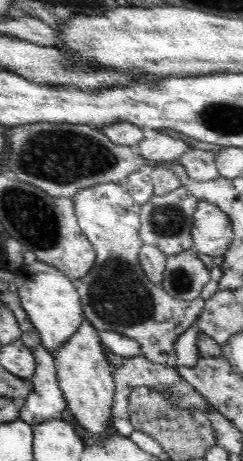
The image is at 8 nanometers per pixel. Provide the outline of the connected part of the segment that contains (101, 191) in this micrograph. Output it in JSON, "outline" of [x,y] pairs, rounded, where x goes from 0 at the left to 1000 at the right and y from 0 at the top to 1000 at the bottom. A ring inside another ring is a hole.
{"outline":[[[428,397],[370,410],[325,414],[296,427],[309,440],[317,482],[333,501],[366,518],[395,542],[399,562],[362,597],[300,612],[333,644],[342,681],[407,718],[473,718],[576,744],[584,768],[634,787],[691,796],[728,796],[716,742],[728,731],[819,692],[844,649],[716,649],[663,618],[626,612],[572,570],[580,447],[486,397]]]}

